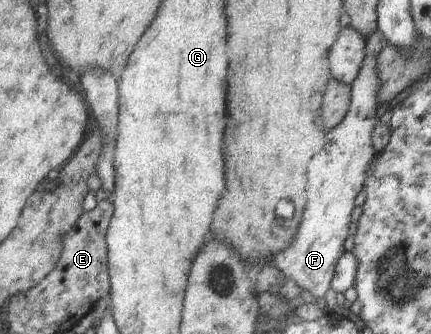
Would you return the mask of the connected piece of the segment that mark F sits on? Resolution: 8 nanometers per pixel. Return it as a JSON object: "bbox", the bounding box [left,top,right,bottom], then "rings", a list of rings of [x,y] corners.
{"bbox":[269,29,385,300],"rings":[[[378,29],[365,39],[364,61],[358,77],[351,83],[351,102],[344,119],[334,129],[326,132],[326,145],[308,163],[308,183],[306,183],[306,209],[298,225],[298,233],[290,247],[272,255],[269,264],[277,266],[286,280],[292,280],[304,289],[309,300],[322,299],[335,274],[338,258],[344,253],[344,241],[350,229],[354,199],[363,190],[366,169],[370,160],[376,156],[372,146],[372,131],[380,117],[376,115],[379,107],[378,91],[380,79],[376,71],[376,59],[384,49],[385,38]]]}

